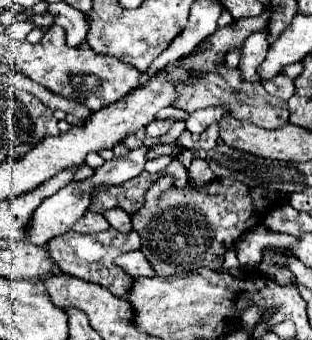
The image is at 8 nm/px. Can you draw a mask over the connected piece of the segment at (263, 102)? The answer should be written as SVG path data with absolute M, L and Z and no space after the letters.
M224 65L222 69L214 69L214 73L206 73L206 77L198 77L198 81L190 81L190 85L182 85L178 93L180 93L180 99L178 103L174 103L174 107L186 109L190 113L206 107L222 107L228 111L230 117L246 119L264 129L276 129L288 123L288 109L284 101L268 95L260 83L244 85L240 81L240 73L236 69L226 69Z

